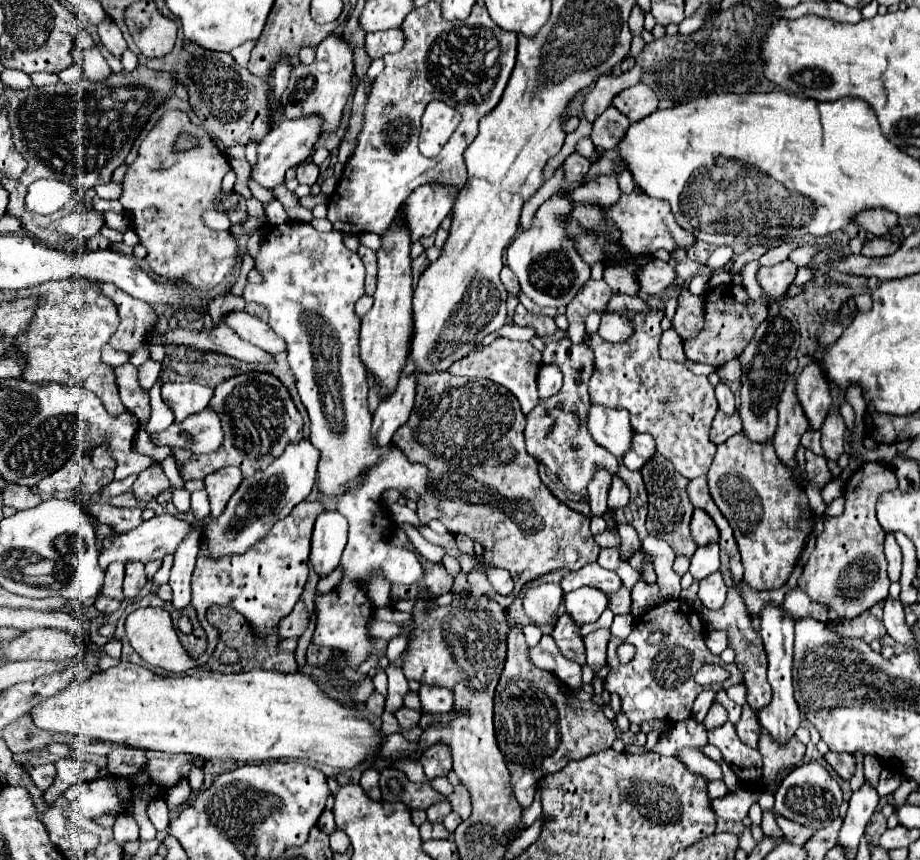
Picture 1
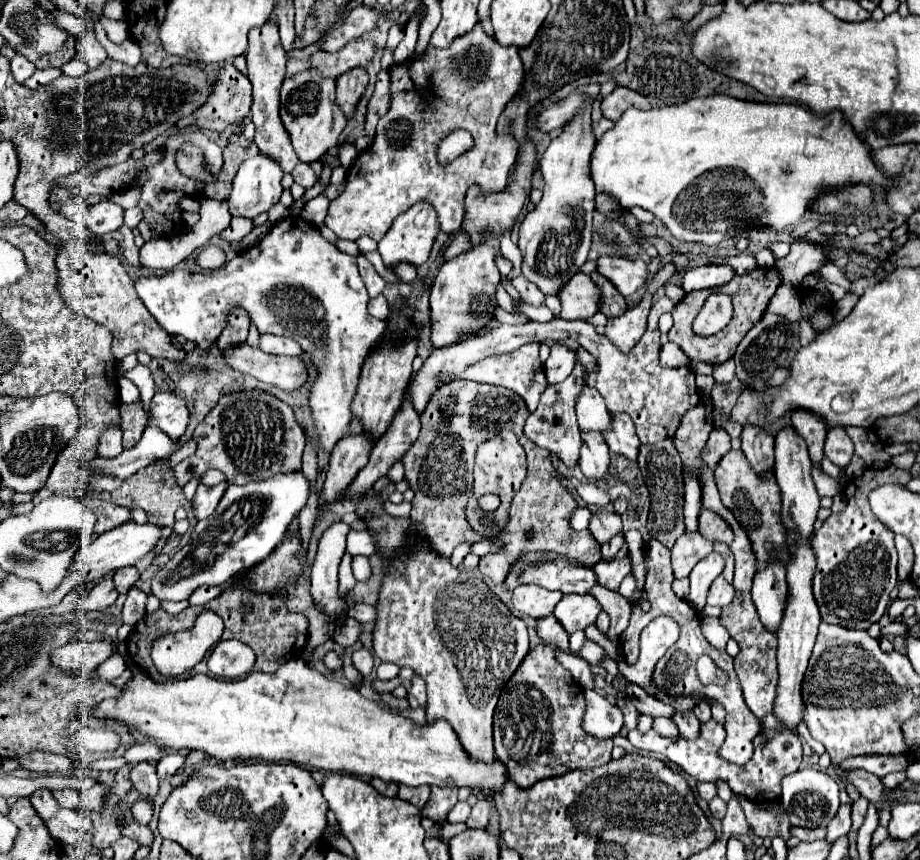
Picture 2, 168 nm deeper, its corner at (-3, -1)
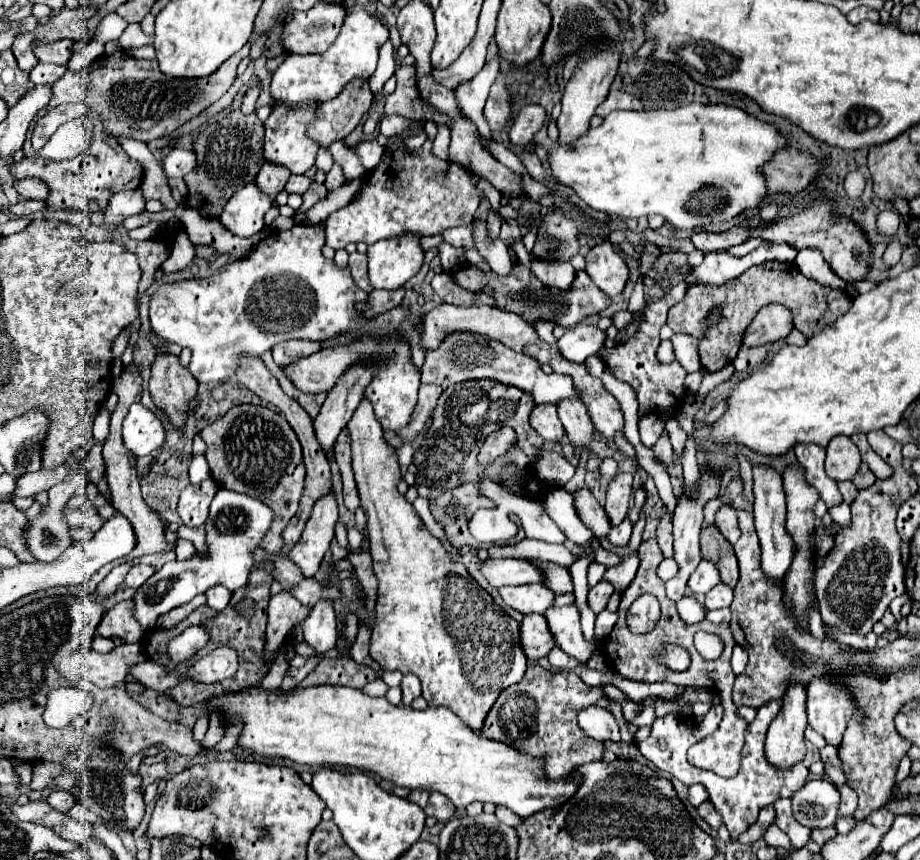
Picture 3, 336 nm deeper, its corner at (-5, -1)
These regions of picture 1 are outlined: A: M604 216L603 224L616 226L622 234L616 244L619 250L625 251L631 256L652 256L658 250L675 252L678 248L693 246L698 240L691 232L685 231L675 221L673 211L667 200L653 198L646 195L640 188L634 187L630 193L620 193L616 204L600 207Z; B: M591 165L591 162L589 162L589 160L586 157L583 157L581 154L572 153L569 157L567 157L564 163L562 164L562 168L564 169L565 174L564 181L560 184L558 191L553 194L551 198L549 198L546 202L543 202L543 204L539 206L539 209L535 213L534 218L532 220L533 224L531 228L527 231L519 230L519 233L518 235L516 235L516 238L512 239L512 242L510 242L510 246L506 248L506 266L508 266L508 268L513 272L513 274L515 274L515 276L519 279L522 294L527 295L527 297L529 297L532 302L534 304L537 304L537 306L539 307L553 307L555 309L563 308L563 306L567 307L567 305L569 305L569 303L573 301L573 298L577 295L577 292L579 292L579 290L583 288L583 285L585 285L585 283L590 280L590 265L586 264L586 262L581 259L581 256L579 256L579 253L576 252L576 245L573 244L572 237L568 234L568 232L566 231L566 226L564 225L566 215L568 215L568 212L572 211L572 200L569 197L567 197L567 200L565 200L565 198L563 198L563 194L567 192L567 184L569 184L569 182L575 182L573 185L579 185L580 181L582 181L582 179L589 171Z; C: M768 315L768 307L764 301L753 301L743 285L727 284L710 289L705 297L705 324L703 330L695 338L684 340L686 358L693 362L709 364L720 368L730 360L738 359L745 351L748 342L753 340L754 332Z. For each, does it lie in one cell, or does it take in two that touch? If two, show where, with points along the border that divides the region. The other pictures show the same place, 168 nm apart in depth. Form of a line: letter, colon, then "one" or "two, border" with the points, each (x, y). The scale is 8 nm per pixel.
A: one
B: one
C: one

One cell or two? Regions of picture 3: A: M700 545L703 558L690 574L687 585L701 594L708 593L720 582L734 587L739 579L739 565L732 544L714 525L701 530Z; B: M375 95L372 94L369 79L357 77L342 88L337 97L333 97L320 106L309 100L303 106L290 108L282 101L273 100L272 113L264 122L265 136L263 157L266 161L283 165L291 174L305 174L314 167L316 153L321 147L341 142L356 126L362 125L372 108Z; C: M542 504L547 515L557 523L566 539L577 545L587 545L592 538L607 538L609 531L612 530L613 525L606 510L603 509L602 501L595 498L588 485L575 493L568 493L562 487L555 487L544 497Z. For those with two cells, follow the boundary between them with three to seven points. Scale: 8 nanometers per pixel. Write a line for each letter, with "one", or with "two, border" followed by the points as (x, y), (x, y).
A: two, border (703, 558), (710, 560), (717, 567), (721, 581)
B: two, border (317, 106), (316, 116), (307, 127), (307, 133), (320, 145)
C: two, border (573, 493), (577, 515), (595, 537)

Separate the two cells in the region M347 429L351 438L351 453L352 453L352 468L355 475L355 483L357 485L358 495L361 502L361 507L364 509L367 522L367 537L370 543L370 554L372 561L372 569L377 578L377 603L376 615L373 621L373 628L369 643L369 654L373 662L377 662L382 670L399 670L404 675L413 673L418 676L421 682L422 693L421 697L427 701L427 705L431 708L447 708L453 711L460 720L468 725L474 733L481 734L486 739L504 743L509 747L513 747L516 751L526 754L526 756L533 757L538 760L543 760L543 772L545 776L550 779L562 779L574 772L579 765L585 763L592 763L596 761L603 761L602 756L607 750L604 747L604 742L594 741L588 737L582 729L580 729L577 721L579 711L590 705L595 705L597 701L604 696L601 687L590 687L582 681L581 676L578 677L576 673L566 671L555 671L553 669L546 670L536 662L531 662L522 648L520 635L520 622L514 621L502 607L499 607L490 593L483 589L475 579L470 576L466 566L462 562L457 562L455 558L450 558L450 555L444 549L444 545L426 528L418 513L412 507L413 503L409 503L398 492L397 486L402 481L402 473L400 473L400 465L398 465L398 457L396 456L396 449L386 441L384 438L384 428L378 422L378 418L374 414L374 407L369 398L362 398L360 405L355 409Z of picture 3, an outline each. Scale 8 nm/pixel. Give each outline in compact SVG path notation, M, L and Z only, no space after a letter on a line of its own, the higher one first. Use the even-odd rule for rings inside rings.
M362 398L360 405L355 409L347 429L351 438L351 453L352 453L352 468L355 475L355 483L357 485L358 495L361 502L361 507L364 509L367 522L367 537L370 543L370 554L372 561L372 569L375 577L377 578L377 603L376 603L376 615L373 621L373 628L371 632L371 638L369 643L369 654L373 662L377 662L378 666L382 670L399 670L404 675L413 673L418 676L421 682L422 693L421 697L427 701L427 705L431 708L447 708L453 711L460 720L468 725L470 729L474 730L474 733L481 734L482 728L486 716L490 709L494 706L498 696L502 691L505 691L510 685L518 683L524 677L527 666L530 664L525 649L522 648L521 635L520 635L520 622L514 621L502 607L499 607L494 598L490 596L490 593L483 589L475 579L470 576L466 566L462 562L457 562L455 558L450 558L450 555L444 549L444 545L438 540L432 533L426 528L426 525L422 522L422 519L418 516L418 513L412 507L413 503L409 503L398 492L397 486L402 481L402 473L400 473L400 465L398 465L398 457L396 456L396 449L386 441L384 438L384 428L382 424L378 422L378 418L374 414L374 407L369 398Z
M530 662L522 680L507 687L500 693L498 700L488 712L481 735L513 747L516 751L538 760L543 760L543 772L550 779L562 779L574 772L579 765L603 761L602 756L607 750L604 742L594 741L580 729L577 721L579 711L595 705L604 696L601 687L590 687L582 681L581 676L566 671L546 670L536 662Z

